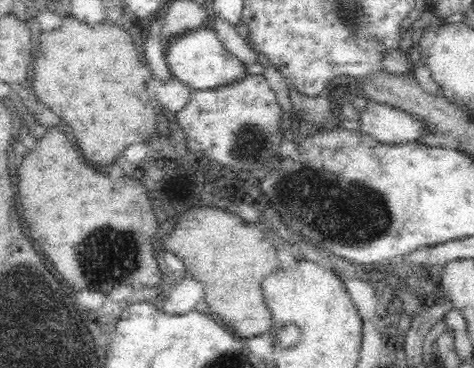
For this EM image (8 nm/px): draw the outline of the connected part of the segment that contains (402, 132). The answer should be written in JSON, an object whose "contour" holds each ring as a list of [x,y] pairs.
{"contour":[[[369,102],[360,113],[359,130],[368,137],[386,145],[404,145],[419,142],[422,137],[437,131],[434,124],[409,112]]]}

